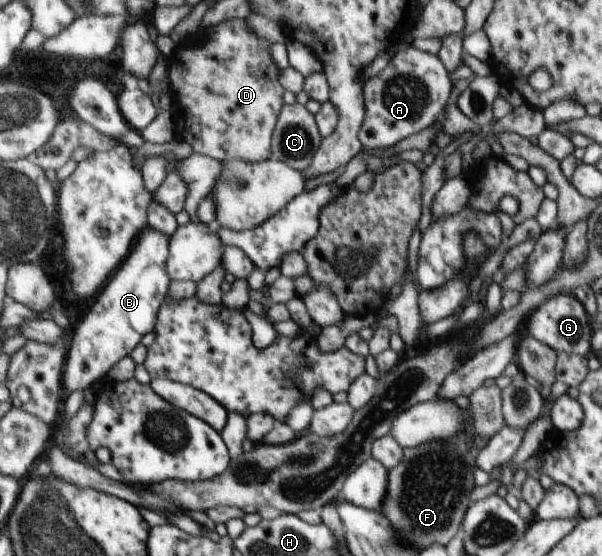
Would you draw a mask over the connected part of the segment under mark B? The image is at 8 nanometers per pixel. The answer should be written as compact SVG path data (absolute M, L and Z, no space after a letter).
M147 228L136 238L130 254L102 286L100 295L84 320L70 331L63 372L64 396L69 396L74 391L83 391L88 387L93 388L95 385L99 385L99 381L107 377L109 370L138 346L145 334L155 330L157 314L167 296L168 285L171 281L170 275L167 273L168 257L169 240L156 229Z

